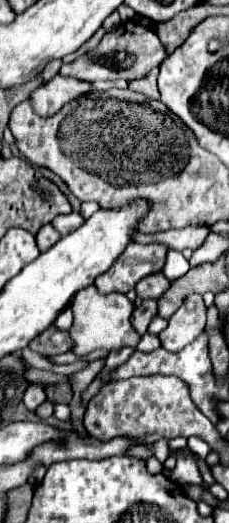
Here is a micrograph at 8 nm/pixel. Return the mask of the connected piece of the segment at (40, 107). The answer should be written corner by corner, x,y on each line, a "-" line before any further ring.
56,74
52,80
38,86
30,94
30,102
36,114
46,118
56,114
64,106
64,102
70,102
72,98
78,98
80,94
86,94
88,90
90,90
88,82
76,82
74,78
64,78

